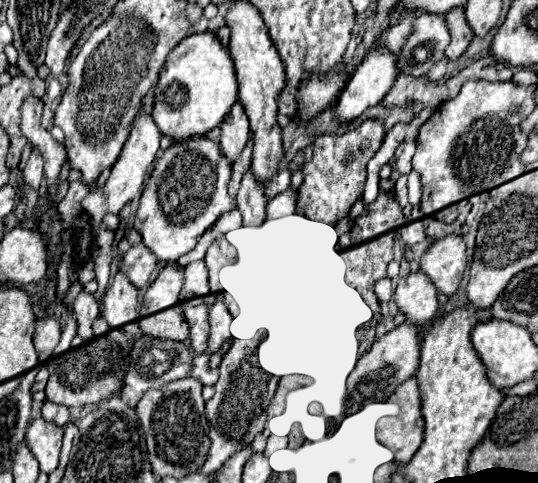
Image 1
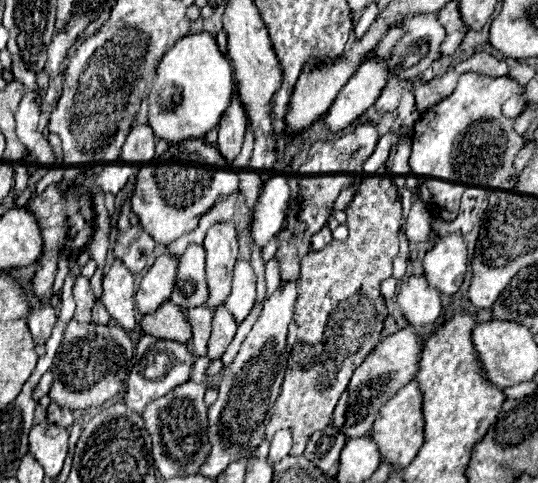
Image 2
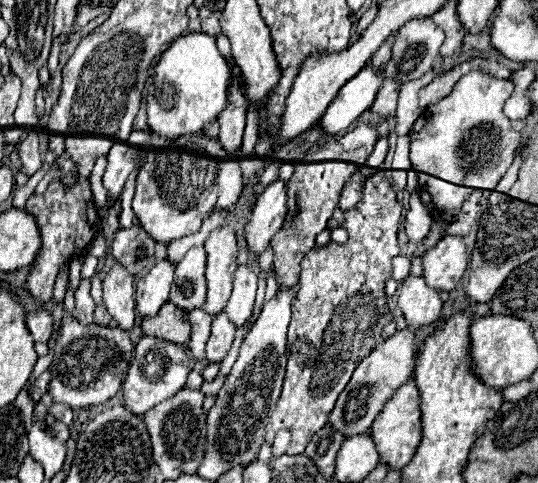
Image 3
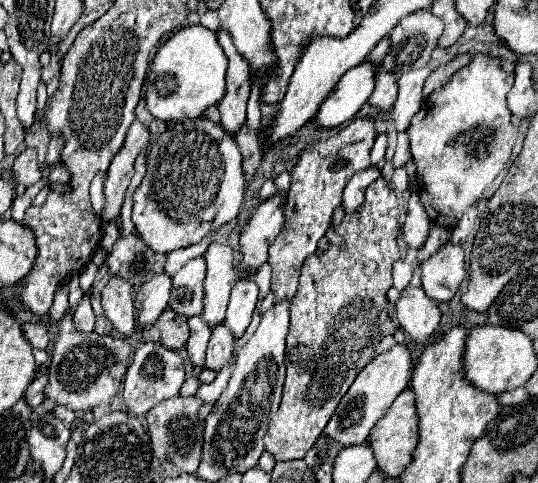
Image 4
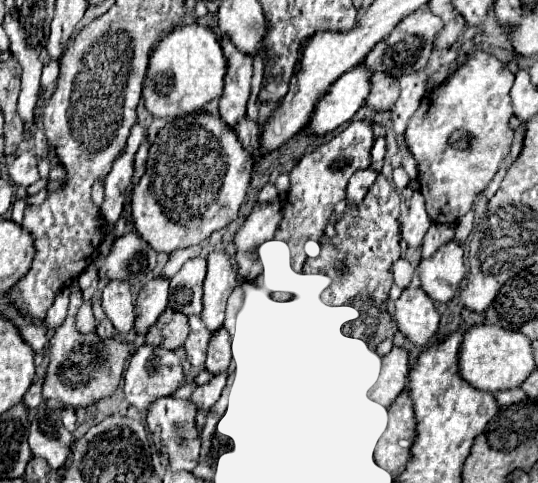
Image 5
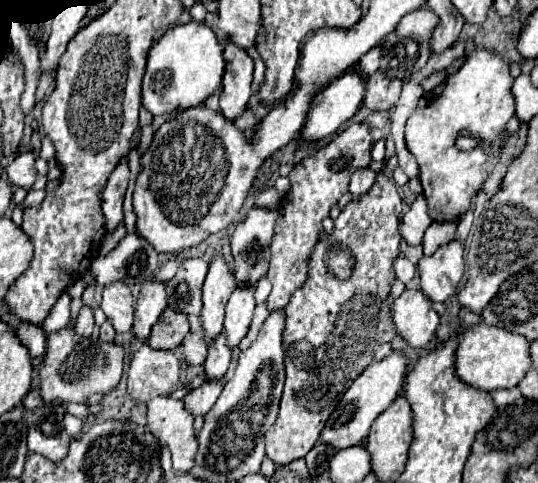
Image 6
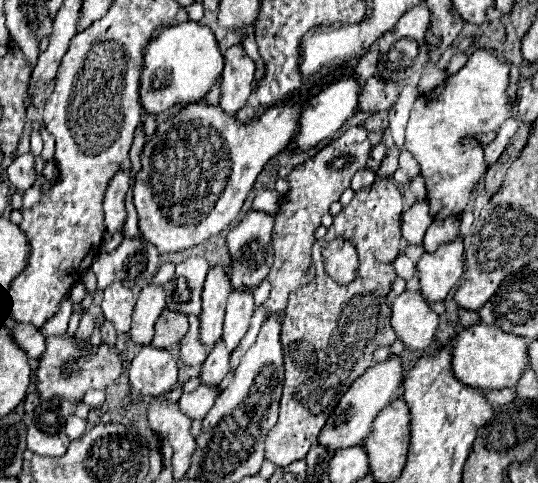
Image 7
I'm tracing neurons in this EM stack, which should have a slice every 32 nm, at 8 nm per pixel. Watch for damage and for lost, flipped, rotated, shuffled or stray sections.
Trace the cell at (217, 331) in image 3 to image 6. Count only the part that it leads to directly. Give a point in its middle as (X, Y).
(219, 355)

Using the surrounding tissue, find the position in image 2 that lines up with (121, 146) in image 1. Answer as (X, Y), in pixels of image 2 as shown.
(117, 152)

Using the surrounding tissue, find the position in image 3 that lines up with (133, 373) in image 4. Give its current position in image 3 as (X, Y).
(133, 369)

